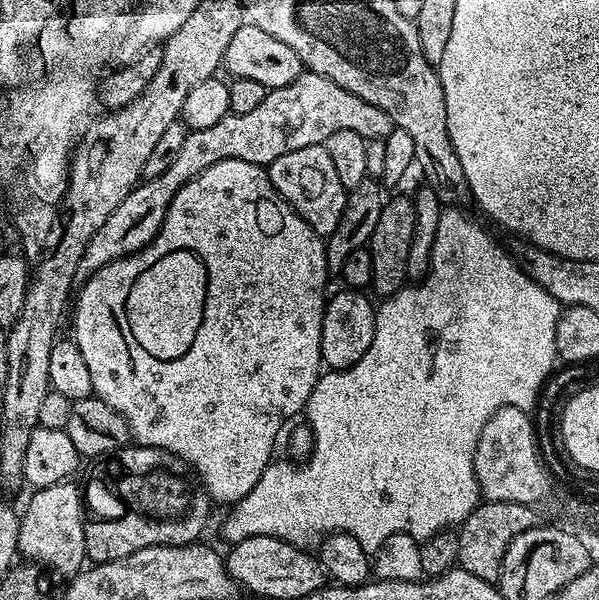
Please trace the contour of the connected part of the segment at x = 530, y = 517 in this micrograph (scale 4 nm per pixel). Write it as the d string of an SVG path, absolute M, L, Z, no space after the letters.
M484 500L477 504L463 524L458 528L458 564L465 568L474 578L496 584L500 579L500 563L514 538L526 530L537 527L537 509L531 504L522 502L498 502Z

